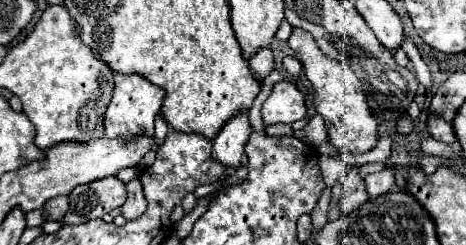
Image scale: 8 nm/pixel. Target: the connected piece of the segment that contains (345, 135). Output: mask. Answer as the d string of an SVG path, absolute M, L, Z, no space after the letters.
M301 28L293 30L293 34L289 38L289 46L297 52L299 60L303 60L305 76L311 82L311 88L313 88L313 98L311 98L313 108L325 120L329 142L337 150L341 150L345 156L363 154L363 152L369 152L371 148L375 148L375 144L377 144L377 122L375 122L375 116L371 114L371 110L367 106L363 84L357 80L357 76L345 64L341 64L333 58L327 58L319 50L319 46L315 44L313 36L309 32L301 30Z

